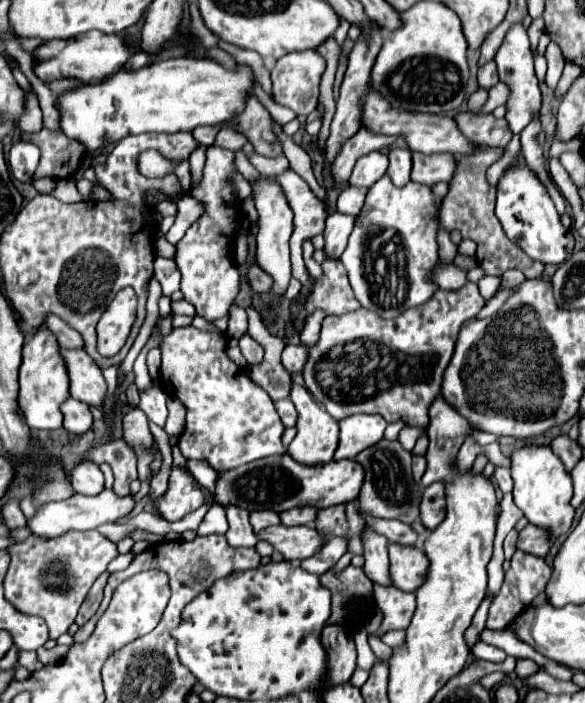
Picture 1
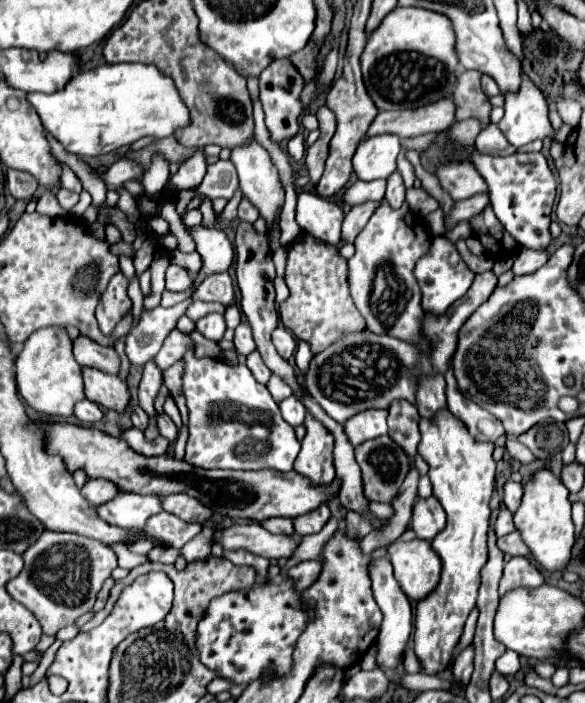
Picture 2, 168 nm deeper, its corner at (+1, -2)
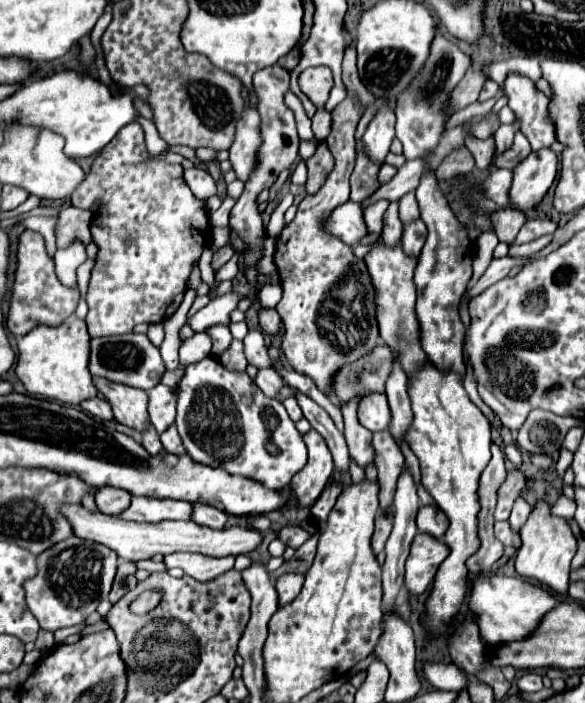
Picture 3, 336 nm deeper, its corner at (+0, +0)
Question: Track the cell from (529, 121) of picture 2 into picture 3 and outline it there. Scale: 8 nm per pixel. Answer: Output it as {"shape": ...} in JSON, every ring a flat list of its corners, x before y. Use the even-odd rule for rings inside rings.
{"shape":[[502,124,498,130,496,130,496,134,494,134,494,144,496,144,496,148,494,148,494,158,496,158,496,154,502,154,504,150,508,150,508,146,512,146,512,138,514,138,514,132,518,130,518,124,512,124,512,126,506,126,506,124]]}

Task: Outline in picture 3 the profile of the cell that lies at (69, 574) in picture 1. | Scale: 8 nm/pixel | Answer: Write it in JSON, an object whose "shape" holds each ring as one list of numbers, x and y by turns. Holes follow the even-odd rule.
{"shape":[[72,536,68,540,54,544,52,548,44,550,38,556,38,574,24,584,28,608,36,616,40,628,50,632,80,624,98,608,100,600,108,596,114,574,116,574,116,552,112,552,102,544]]}

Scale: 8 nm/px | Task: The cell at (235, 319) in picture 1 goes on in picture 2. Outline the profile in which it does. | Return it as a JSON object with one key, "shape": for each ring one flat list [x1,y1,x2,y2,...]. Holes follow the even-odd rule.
{"shape":[[243,322,235,328,233,342,235,342,235,348,237,348,239,354,245,354,247,356,249,352,255,350,255,342,253,342,253,336,251,336,251,328,247,324,243,324]]}

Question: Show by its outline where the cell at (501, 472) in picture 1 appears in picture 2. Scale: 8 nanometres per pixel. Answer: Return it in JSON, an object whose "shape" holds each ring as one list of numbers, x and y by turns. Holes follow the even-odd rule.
{"shape":[[505,480,503,484,503,504,515,512,519,502,521,502,521,496,523,496,523,490,521,490,521,484,513,482,513,480]]}

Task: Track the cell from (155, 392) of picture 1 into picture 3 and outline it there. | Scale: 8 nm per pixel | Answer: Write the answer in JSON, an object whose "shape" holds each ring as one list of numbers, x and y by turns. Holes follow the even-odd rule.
{"shape":[[170,426,170,428,160,436,160,440,162,440,162,446,164,446,164,450,166,450,168,454,174,454,174,456,184,456,184,454,186,454,186,450,184,450,184,446,182,446,182,440,180,440,180,436,178,436,178,432,176,432,176,426]]}

